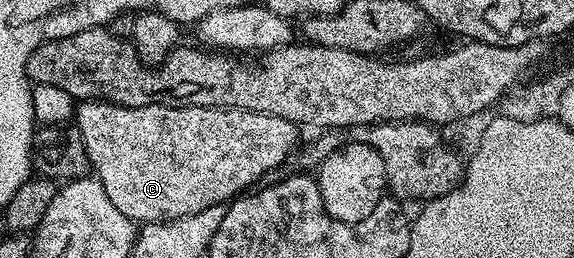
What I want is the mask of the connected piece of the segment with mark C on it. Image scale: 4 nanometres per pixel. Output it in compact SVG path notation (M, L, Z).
M89 99L83 100L77 104L75 108L75 118L74 125L77 125L76 129L78 136L81 138L82 142L85 145L85 150L88 151L88 157L90 161L91 168L95 173L96 180L102 184L104 191L108 195L108 199L112 199L112 204L115 205L129 221L135 223L153 223L156 221L175 221L181 217L187 217L188 215L196 215L200 211L204 211L208 207L213 205L226 205L227 203L235 200L239 195L245 194L247 190L251 187L257 186L265 173L270 173L273 169L278 169L286 160L290 157L290 152L294 149L294 144L298 141L298 133L300 133L299 126L293 125L288 119L280 119L276 115L268 115L267 113L253 113L247 109L209 109L208 107L200 107L199 105L145 105L144 107L124 107L123 105L114 105L111 101L91 101Z

